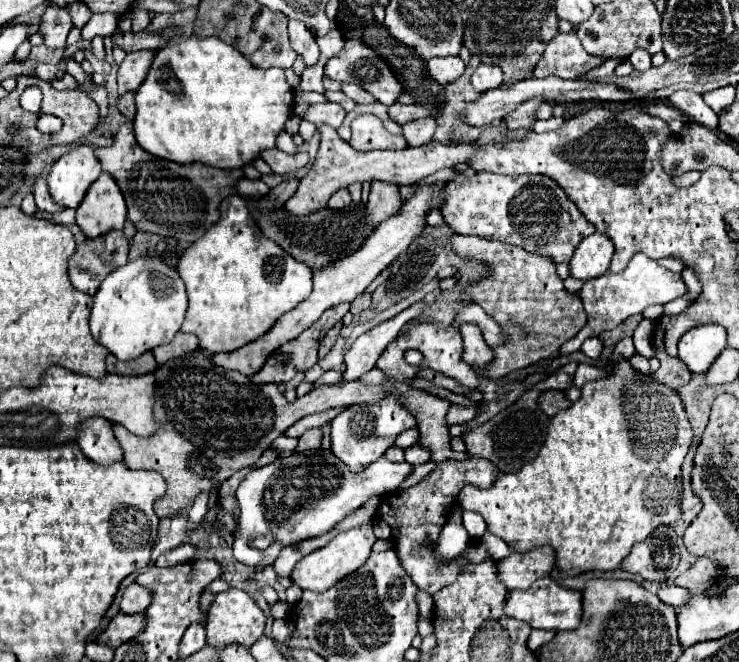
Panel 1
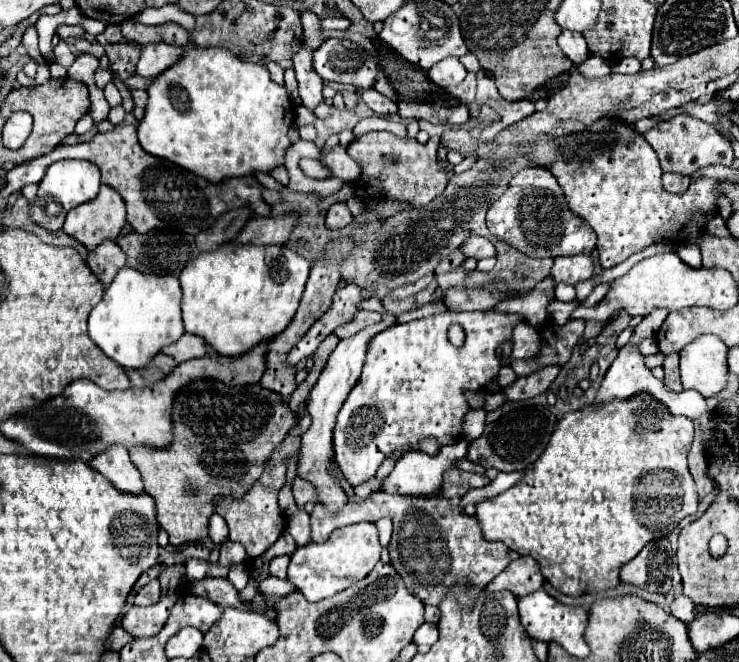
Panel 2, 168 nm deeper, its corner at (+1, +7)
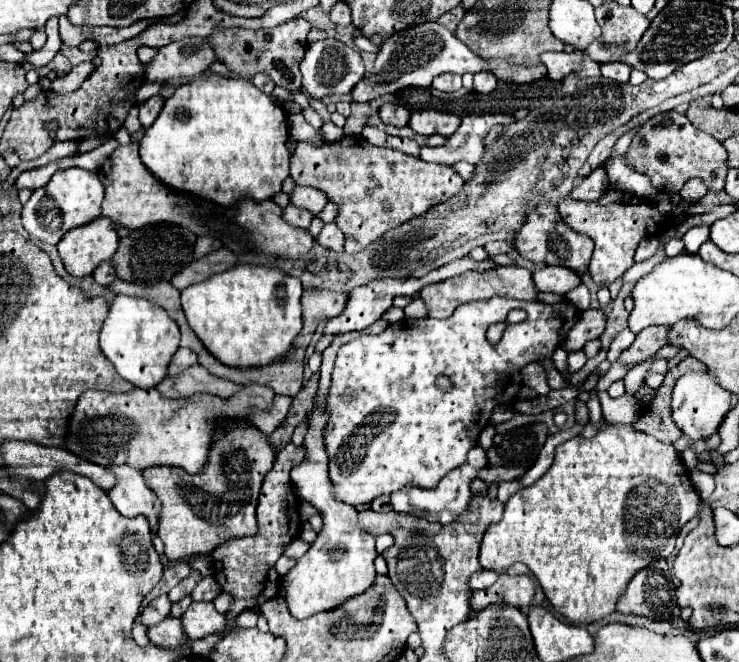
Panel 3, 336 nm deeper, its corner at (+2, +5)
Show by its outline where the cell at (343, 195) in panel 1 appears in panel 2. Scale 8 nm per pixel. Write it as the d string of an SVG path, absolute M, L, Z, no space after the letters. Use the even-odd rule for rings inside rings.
M333 203L327 211L327 227L329 229L341 229L347 223L353 221L353 215L347 207L347 203Z

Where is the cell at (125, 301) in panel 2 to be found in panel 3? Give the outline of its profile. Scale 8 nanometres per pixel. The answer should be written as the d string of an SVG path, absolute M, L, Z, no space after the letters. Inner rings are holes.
M116 295L108 319L100 331L100 349L114 363L122 379L140 389L156 387L166 377L170 359L174 357L178 345L180 329L168 313L162 311L162 307L150 303L148 299Z

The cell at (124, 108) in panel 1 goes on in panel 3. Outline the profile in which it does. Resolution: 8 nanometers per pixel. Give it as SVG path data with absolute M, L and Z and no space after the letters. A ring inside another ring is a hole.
M160 95L150 97L146 103L140 105L140 123L144 129L148 129L156 121L162 107L164 107L164 97L160 97Z

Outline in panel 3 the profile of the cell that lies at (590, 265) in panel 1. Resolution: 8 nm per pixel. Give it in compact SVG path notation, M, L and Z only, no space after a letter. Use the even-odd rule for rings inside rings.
M544 267L532 273L534 287L544 293L558 293L566 295L570 289L580 285L580 277L566 267Z

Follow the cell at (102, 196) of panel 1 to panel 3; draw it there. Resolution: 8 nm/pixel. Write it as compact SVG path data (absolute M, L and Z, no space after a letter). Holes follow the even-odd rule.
M98 217L86 227L68 231L58 243L58 255L66 271L74 277L92 275L94 269L110 261L118 247L118 235L114 223L106 217Z

